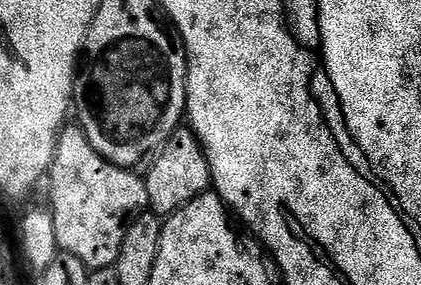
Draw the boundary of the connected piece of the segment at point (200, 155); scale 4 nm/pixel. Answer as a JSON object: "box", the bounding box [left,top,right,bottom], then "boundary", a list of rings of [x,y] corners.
{"box":[146,125,212,217],"boundary":[[[187,125],[180,126],[178,131],[171,134],[169,141],[165,141],[163,148],[150,160],[146,171],[147,207],[160,217],[172,215],[212,186],[207,154],[203,152],[203,146],[199,144],[194,131]]]}

